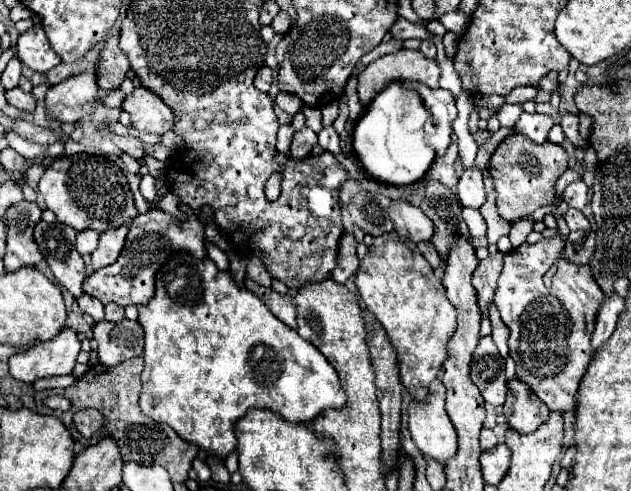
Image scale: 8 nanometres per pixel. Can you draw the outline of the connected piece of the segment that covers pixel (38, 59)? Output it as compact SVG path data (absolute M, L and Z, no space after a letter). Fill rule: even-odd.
M32 25L26 33L22 33L18 37L16 49L18 49L18 57L22 59L22 63L40 73L46 73L48 69L62 63L62 59L50 47L50 41L42 25Z

